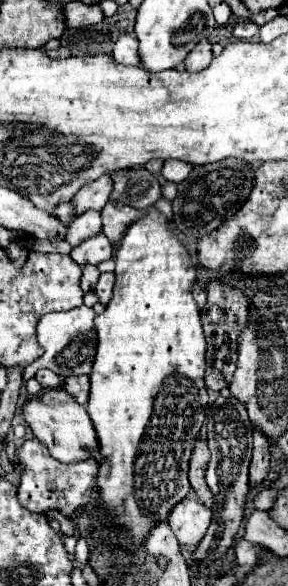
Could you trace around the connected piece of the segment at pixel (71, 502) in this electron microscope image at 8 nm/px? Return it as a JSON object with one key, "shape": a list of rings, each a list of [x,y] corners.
{"shape":[[[25,440],[23,446],[19,448],[17,454],[19,464],[25,466],[25,472],[21,476],[21,484],[17,488],[17,498],[19,502],[31,510],[31,512],[41,512],[45,514],[47,510],[57,510],[69,518],[81,508],[85,508],[89,502],[97,500],[95,492],[95,476],[99,470],[99,464],[95,458],[87,458],[77,464],[63,464],[51,458],[47,448],[37,440]]]}

